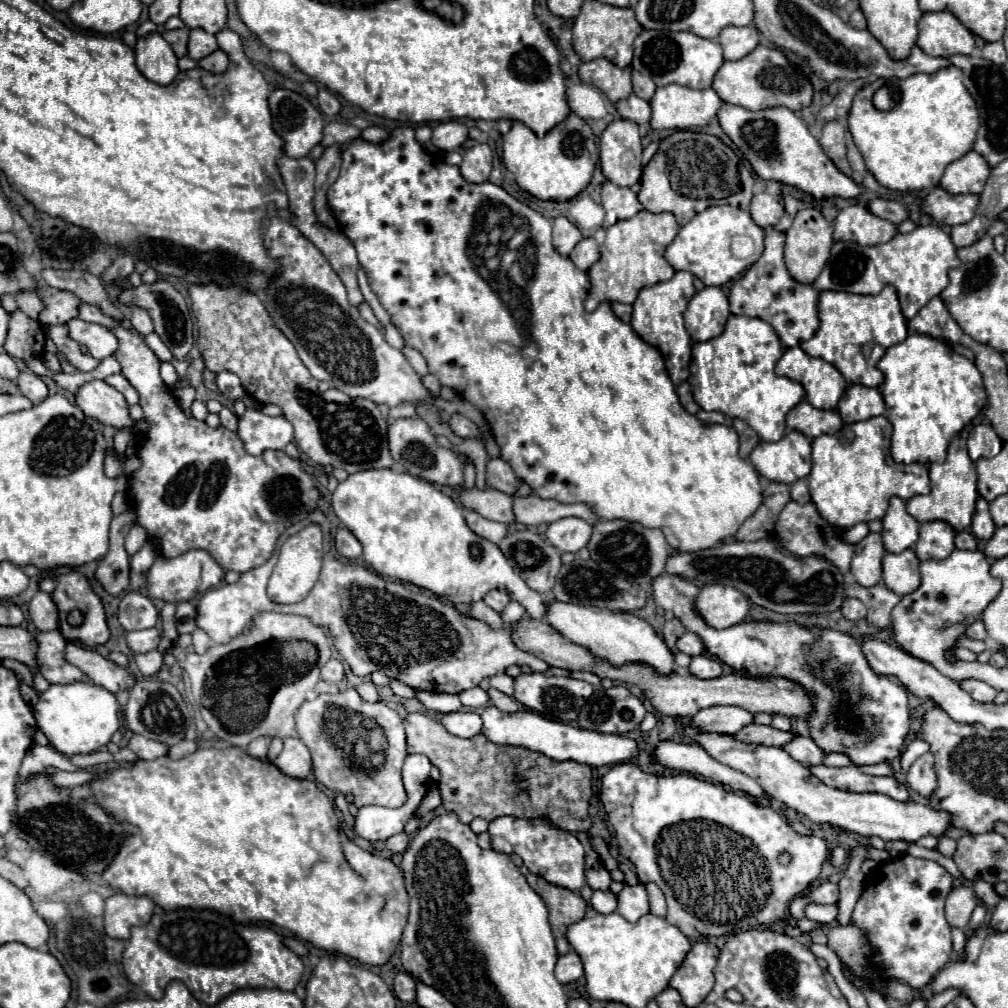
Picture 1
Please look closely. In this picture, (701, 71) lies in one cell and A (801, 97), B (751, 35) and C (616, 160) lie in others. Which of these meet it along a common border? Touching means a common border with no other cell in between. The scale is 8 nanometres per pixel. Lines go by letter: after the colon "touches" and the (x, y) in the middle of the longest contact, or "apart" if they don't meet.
A: touches (715, 73)
B: touches (721, 49)
C: apart

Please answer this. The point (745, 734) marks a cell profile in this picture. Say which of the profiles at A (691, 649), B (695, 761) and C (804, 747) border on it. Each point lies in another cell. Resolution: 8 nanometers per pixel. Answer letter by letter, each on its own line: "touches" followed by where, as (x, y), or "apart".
A: apart
B: apart
C: touches (789, 740)

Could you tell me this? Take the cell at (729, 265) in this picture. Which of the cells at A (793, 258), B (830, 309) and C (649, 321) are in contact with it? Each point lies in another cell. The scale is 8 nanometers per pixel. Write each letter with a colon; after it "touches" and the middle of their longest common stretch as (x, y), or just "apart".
A: apart
B: apart
C: touches (689, 273)

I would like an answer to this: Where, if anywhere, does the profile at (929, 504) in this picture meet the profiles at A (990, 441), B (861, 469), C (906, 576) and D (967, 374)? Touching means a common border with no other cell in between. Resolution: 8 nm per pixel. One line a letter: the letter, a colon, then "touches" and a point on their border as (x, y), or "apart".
A: touches (967, 451)
B: touches (929, 485)
C: apart
D: touches (946, 452)

